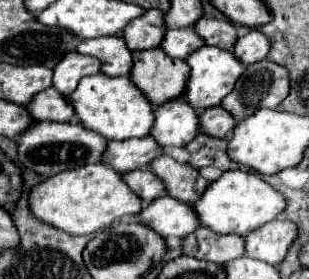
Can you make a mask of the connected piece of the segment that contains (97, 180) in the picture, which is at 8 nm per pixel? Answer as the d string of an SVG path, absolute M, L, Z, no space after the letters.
M88 164L74 170L66 170L42 180L30 192L30 208L42 222L56 226L68 234L96 234L108 228L116 218L126 214L138 214L142 200L128 188L122 174L108 164Z

